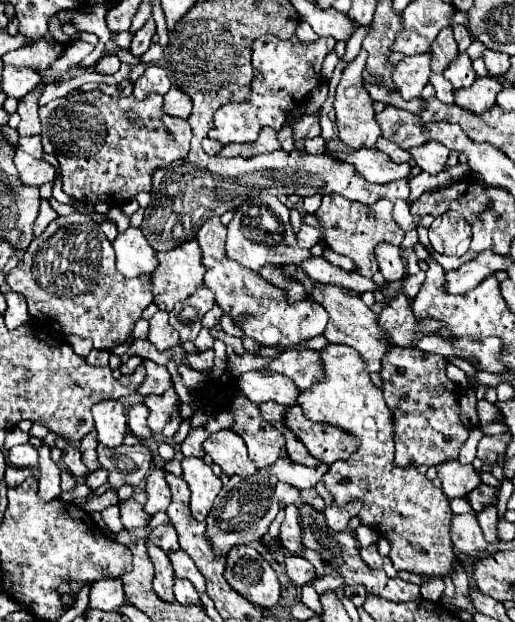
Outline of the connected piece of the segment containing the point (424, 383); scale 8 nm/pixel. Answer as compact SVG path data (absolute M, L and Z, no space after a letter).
M393 345L383 357L381 387L387 405L395 415L395 465L419 467L455 461L469 429L461 419L459 393L447 377L447 359L415 347Z

